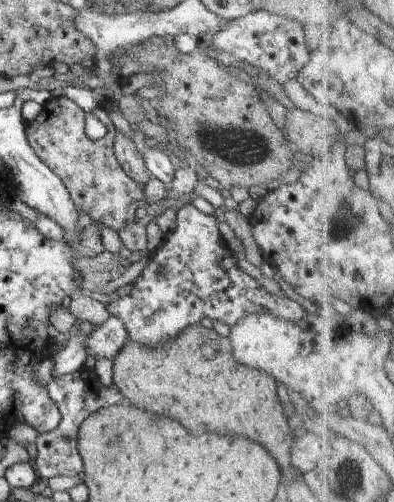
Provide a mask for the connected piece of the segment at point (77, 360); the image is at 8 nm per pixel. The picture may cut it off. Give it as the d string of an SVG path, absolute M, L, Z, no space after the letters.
M80 326L81 329L78 330L76 336L70 336L68 344L61 351L58 351L55 356L51 356L54 362L53 376L56 378L76 372L85 364L88 356L85 340L89 337L92 328Z

